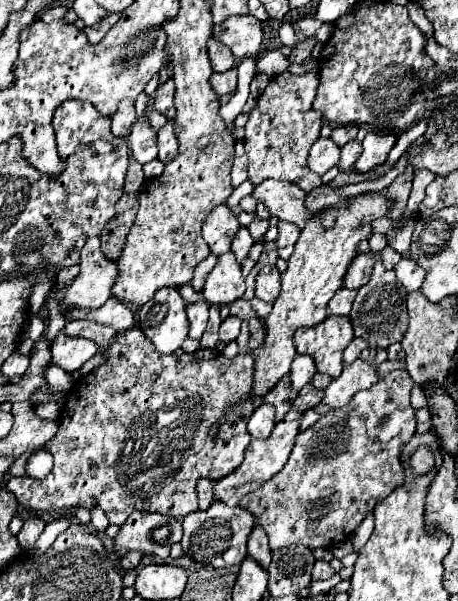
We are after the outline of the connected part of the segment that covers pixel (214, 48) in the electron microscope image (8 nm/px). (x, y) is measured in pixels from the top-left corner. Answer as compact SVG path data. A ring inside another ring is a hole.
M215 37L207 41L207 51L209 51L211 65L217 73L223 73L235 65L235 57L231 57L231 51L225 45L221 45Z

